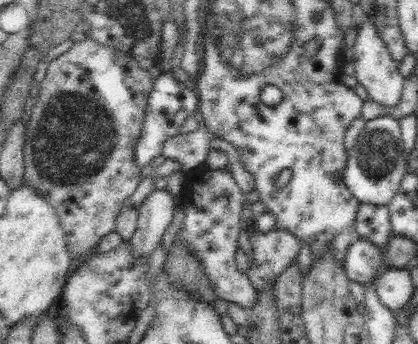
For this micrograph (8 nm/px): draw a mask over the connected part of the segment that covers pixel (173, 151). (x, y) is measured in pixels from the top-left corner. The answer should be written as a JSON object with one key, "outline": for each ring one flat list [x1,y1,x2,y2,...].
{"outline":[[200,124,198,130,189,134,178,134,164,142,162,155,176,160,184,167,185,173,192,173,204,165,208,152,212,150,211,141,216,136,208,131,208,126]]}

